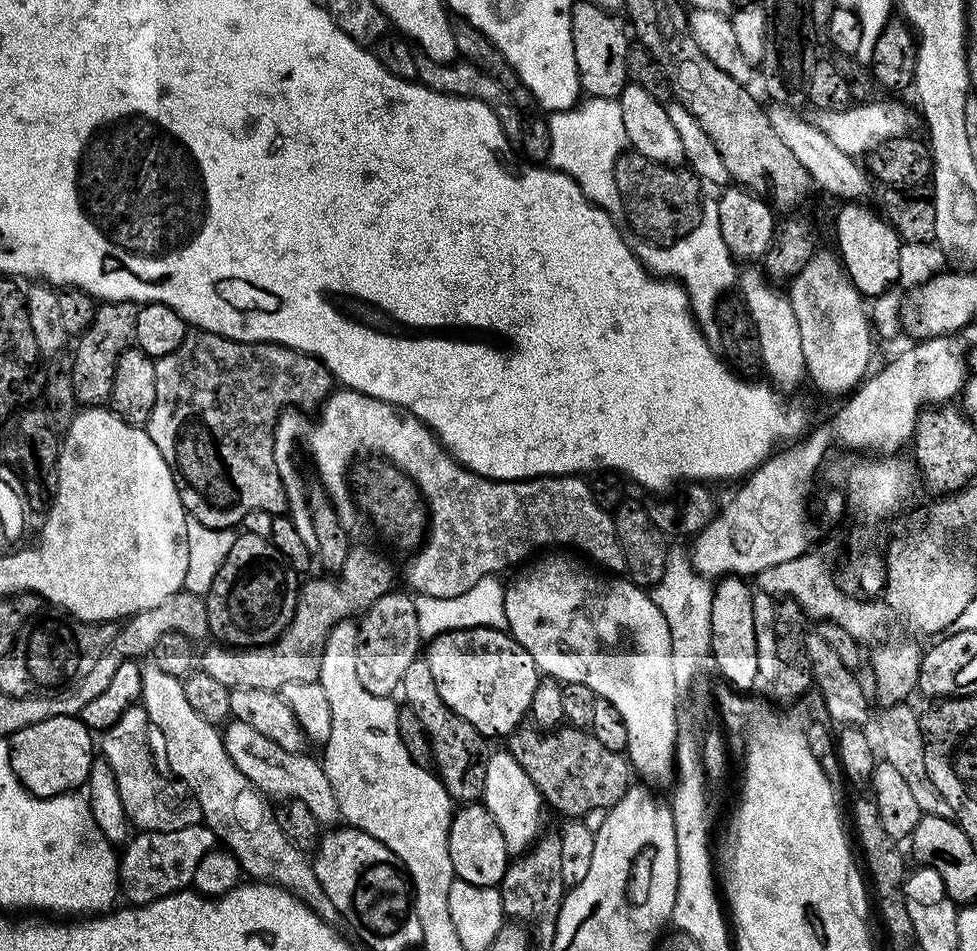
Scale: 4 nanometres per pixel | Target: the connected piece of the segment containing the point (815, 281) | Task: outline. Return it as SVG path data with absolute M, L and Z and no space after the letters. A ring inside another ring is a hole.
M814 254L802 266L802 270L787 285L788 301L794 306L794 314L798 318L798 331L802 337L802 358L806 358L807 379L820 392L828 396L844 398L860 387L862 381L869 375L872 364L873 325L866 311L865 297L852 285L844 275L842 266L835 255L820 256Z

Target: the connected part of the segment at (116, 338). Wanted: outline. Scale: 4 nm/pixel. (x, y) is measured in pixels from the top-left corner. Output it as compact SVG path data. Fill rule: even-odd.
M132 301L101 303L95 312L91 326L80 334L77 346L72 350L72 384L76 401L83 407L101 407L112 396L114 366L122 352L135 345L134 327L138 306Z

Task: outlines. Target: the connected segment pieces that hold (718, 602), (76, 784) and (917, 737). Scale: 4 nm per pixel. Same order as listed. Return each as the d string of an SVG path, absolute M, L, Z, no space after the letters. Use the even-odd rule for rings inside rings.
M729 575L715 581L710 606L710 634L712 635L711 659L725 681L736 690L748 690L761 675L758 670L758 642L754 642L753 589L749 581L737 575Z
M79 715L51 716L42 722L34 722L34 726L18 730L8 740L14 774L33 796L62 796L65 792L83 789L88 783L94 759L92 736Z
M901 702L889 704L883 709L884 713L880 716L880 725L876 728L877 734L880 735L879 755L886 762L890 762L890 766L895 766L902 773L902 779L908 783L923 815L937 816L947 820L953 819L954 813L950 802L946 802L946 798L942 798L942 794L938 794L934 782L930 782L930 774L926 774L926 754L924 753L920 716L910 705L911 703Z

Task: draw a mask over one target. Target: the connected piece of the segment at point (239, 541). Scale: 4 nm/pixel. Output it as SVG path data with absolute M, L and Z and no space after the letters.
M241 531L206 593L209 633L216 635L221 645L235 649L272 643L294 618L300 586L296 569L286 563L271 539Z

